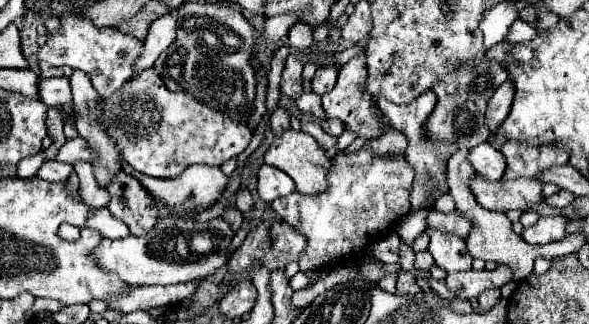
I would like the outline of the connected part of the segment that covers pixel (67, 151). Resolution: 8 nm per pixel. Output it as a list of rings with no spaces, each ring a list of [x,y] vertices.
[[[74,138],[74,140],[68,140],[60,152],[58,152],[58,160],[60,162],[68,162],[68,164],[76,164],[80,160],[84,162],[96,162],[96,154],[92,152],[90,144],[84,140],[84,138]]]

